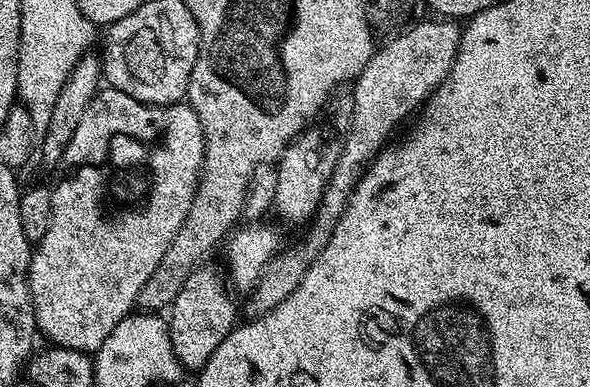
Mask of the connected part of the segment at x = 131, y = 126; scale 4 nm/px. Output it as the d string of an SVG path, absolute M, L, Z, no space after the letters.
M101 87L100 91L90 102L86 114L82 114L82 122L78 122L78 130L74 130L74 138L70 138L70 146L66 146L66 154L63 158L65 165L72 169L68 176L61 178L52 188L52 217L50 218L50 230L46 230L46 238L42 238L34 248L32 261L28 267L28 285L32 295L32 305L36 315L36 327L39 335L44 336L55 347L69 348L95 354L110 338L110 330L122 322L137 307L140 291L146 282L158 270L162 262L162 254L174 242L178 230L182 230L182 224L186 222L186 216L190 214L190 206L194 202L196 187L200 185L200 177L204 170L204 135L202 134L202 122L198 122L198 114L187 102L179 104L143 104L130 94L122 94L117 88Z

